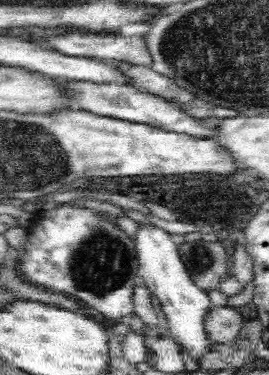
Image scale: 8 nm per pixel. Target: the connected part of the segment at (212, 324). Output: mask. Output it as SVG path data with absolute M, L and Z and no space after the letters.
M211 305L207 315L207 330L211 340L221 343L235 343L245 327L245 317L233 306Z

